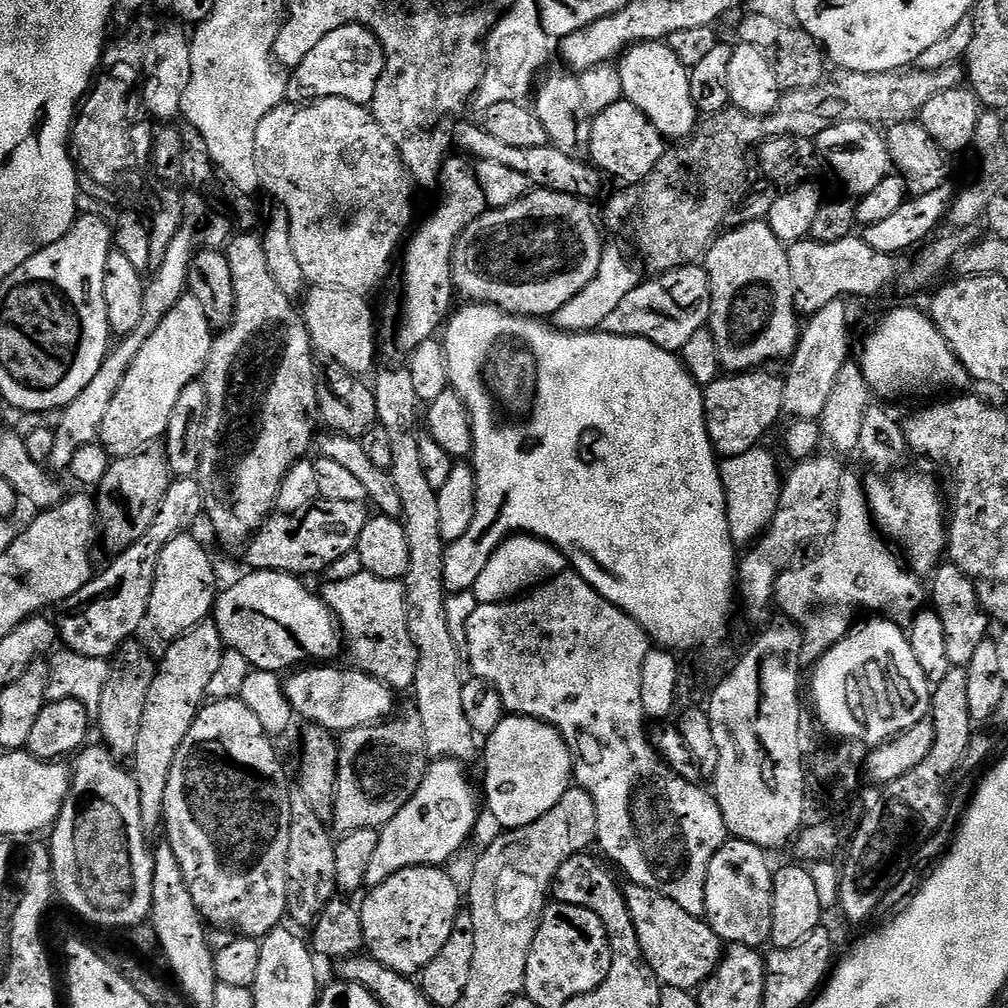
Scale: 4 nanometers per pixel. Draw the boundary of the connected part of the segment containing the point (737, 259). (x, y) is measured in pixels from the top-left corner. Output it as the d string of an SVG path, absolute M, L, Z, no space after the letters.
M751 220L749 224L738 224L721 231L703 257L702 264L712 291L710 327L714 340L718 342L721 369L735 374L763 369L771 365L768 364L771 360L787 361L796 351L802 320L796 310L794 274L790 274L788 248L776 237L774 230L770 230L768 223Z

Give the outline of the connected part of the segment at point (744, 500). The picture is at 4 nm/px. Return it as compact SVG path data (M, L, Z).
M757 446L745 454L724 458L720 463L720 481L723 482L725 525L730 530L732 544L738 550L751 547L767 531L780 504L782 474L773 454Z

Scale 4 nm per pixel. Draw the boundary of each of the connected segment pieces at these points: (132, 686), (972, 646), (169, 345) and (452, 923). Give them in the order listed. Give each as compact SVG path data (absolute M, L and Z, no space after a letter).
M136 638L127 640L116 653L114 660L120 665L115 665L102 694L101 704L96 709L105 747L122 760L135 755L142 728L142 715L146 710L146 694L150 694L150 682L154 682L156 677L157 661L154 656L152 660L151 654L138 641Z
M941 563L931 580L930 604L942 618L942 626L946 630L946 654L949 665L967 666L974 658L974 650L978 650L978 646L982 646L982 642L989 639L990 617L980 604L974 581L956 564Z
M191 294L184 295L170 314L158 322L158 330L146 338L142 350L138 350L138 358L130 362L130 370L126 370L126 378L122 378L122 386L118 386L118 394L110 401L99 439L109 457L139 452L149 444L157 443L167 433L182 390L203 377L213 339L214 325L206 318L202 302Z
M431 864L398 870L398 874L386 878L386 882L375 885L369 891L372 893L365 898L364 904L359 905L359 910L364 942L372 958L411 978L427 968L430 962L434 962L434 958L438 958L442 946L446 946L450 934L456 931L458 917L461 915L459 912L460 900L462 904L462 888L460 892L455 878L447 872L448 870L447 867Z

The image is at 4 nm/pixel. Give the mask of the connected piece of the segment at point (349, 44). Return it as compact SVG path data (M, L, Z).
M347 24L322 38L314 50L302 58L302 62L294 69L296 80L308 92L316 92L317 97L323 98L333 96L342 100L349 100L355 104L371 105L372 99L376 96L378 78L382 78L384 69L384 48L380 45L380 40L368 28L363 28L361 24Z

